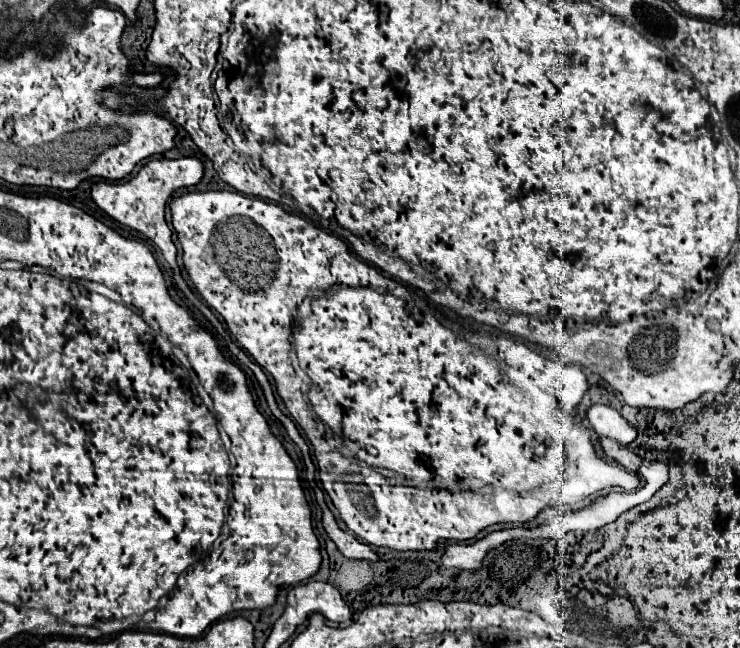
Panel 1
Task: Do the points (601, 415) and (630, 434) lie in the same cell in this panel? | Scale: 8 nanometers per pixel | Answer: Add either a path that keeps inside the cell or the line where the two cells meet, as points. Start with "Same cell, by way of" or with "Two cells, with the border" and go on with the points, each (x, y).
Same cell, by way of (616, 426)

